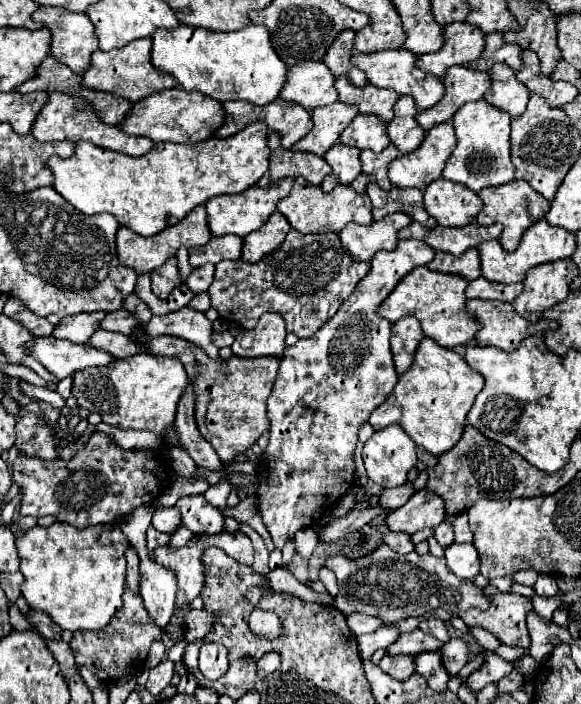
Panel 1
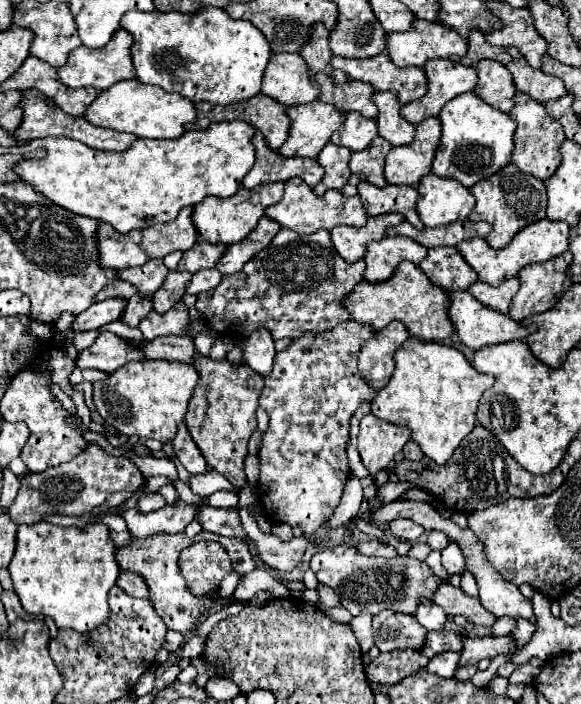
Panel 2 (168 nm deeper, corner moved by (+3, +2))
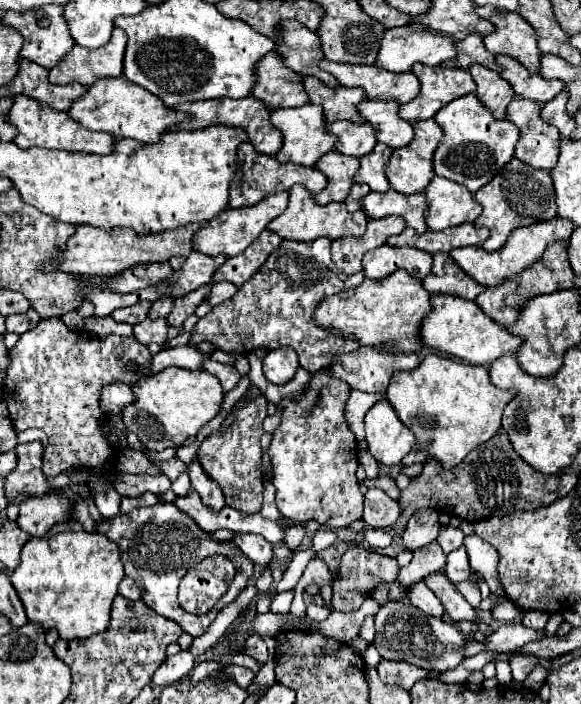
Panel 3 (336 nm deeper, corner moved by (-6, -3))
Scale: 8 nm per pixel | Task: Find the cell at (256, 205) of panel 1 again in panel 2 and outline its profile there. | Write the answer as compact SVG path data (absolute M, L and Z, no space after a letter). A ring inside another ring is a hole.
M283 182L263 184L263 186L253 188L253 190L247 190L247 188L241 186L229 198L207 196L207 200L199 202L193 208L193 224L195 224L201 240L205 240L205 242L235 244L235 242L241 242L243 238L247 238L251 230L255 230L259 218L265 214L265 208L271 206L271 204L275 204L275 202L279 202L281 196L283 196Z

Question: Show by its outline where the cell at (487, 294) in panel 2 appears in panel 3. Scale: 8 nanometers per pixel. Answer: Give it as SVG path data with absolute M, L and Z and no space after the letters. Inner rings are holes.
M506 279L506 281L502 281L502 283L496 285L496 287L486 287L486 289L474 299L474 303L476 303L490 319L494 319L498 325L508 327L508 325L512 325L512 321L516 321L518 313L516 313L512 307L506 307L506 305L504 305L504 295L516 291L516 287L518 287L518 283L516 283L514 279Z

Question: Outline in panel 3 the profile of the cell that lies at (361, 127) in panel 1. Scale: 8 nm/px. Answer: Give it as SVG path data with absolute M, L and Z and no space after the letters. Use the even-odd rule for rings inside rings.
M336 121L326 125L326 131L336 135L336 151L350 155L350 157L362 157L368 155L376 145L376 135L372 125L352 125L350 121Z

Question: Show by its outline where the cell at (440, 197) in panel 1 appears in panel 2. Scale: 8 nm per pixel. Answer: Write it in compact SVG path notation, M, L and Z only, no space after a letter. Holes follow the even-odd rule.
M427 174L419 186L417 214L425 226L443 226L455 220L465 220L475 208L475 198L457 180Z

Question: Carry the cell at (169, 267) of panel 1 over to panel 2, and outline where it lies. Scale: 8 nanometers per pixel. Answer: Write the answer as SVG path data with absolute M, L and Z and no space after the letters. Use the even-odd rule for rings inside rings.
M169 270L165 282L161 284L161 288L153 296L153 310L163 314L175 302L179 302L181 296L185 294L187 280L191 280L191 274L187 270Z

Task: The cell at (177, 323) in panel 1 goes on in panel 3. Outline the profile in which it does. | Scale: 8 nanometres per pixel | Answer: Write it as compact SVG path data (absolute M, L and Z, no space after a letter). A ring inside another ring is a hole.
M146 319L134 327L134 335L142 345L148 345L148 343L162 345L166 343L166 333L168 333L166 319Z

